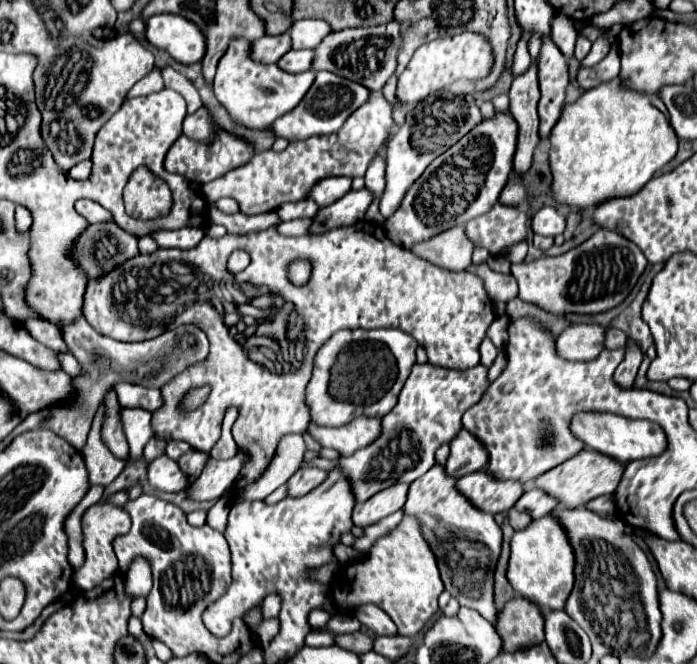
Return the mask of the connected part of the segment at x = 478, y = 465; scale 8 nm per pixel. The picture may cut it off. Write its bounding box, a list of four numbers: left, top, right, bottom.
[445,428,487,480]

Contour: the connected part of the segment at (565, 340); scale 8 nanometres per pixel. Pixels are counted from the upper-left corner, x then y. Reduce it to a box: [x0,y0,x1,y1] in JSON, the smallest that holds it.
[557,324,607,360]

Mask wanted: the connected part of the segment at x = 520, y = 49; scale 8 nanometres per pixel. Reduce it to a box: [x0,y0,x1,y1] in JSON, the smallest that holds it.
[513,32,531,76]

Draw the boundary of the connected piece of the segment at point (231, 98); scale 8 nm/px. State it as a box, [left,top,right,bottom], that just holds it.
[213,38,313,128]

